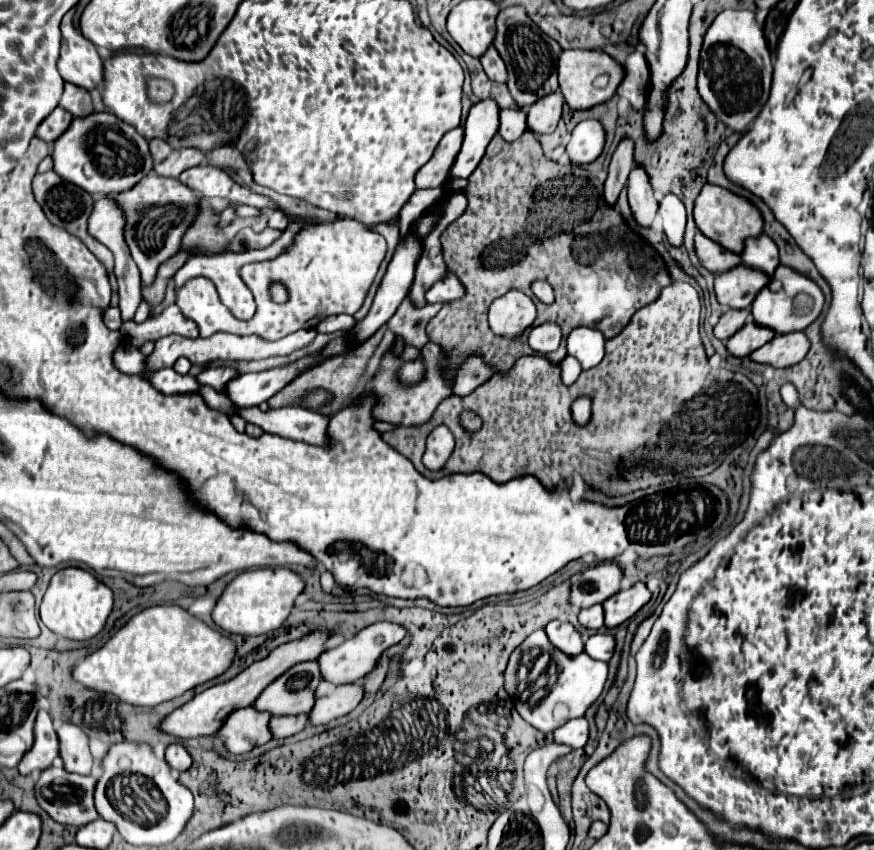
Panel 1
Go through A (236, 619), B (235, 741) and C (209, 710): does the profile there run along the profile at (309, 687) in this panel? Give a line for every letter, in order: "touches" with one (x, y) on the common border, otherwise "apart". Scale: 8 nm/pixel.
A: apart
B: touches (262, 710)
C: touches (279, 676)

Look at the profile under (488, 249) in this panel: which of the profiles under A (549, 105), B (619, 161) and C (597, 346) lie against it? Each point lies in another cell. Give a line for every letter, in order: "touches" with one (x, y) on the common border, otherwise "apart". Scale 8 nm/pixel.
A: touches (532, 133)
B: touches (605, 199)
C: touches (587, 326)

